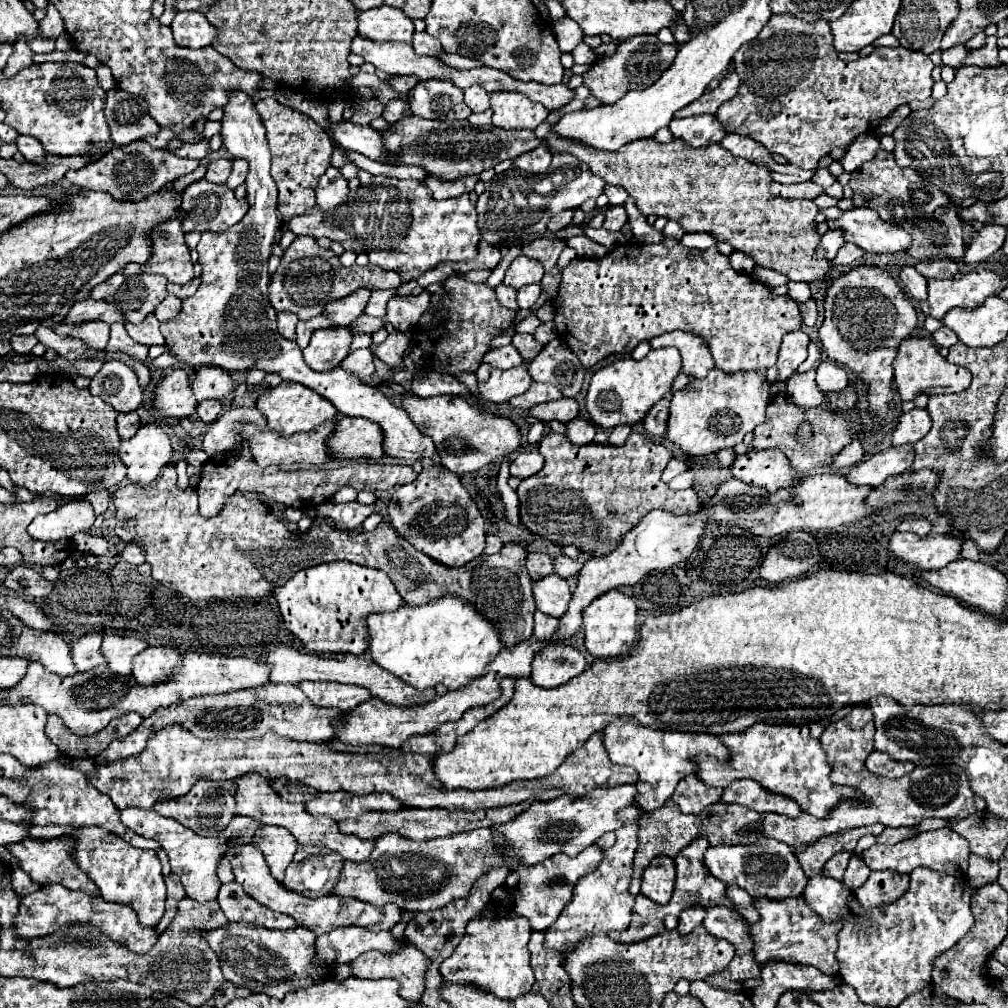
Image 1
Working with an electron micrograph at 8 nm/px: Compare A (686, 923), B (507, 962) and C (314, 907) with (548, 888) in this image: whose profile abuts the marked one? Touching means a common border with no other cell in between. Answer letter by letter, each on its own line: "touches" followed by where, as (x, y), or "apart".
A: apart
B: touches (522, 916)
C: apart

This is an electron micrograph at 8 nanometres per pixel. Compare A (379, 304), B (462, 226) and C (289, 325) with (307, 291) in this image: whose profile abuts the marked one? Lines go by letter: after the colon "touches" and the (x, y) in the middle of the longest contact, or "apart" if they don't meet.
A: touches (385, 288)
B: touches (388, 269)
C: touches (289, 312)

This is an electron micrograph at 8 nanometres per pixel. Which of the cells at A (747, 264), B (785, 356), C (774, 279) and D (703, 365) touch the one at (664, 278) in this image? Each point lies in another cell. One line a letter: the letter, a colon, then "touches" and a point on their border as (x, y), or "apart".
A: touches (735, 269)
B: touches (781, 343)
C: touches (760, 281)
D: touches (691, 332)

